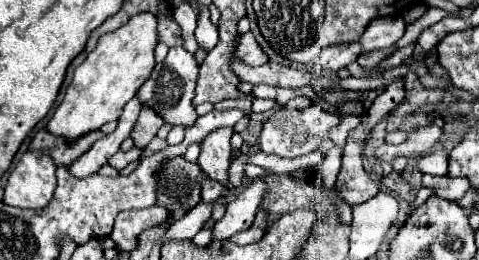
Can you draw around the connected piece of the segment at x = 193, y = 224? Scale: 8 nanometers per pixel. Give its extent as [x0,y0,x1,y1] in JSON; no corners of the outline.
[162,203,212,243]

